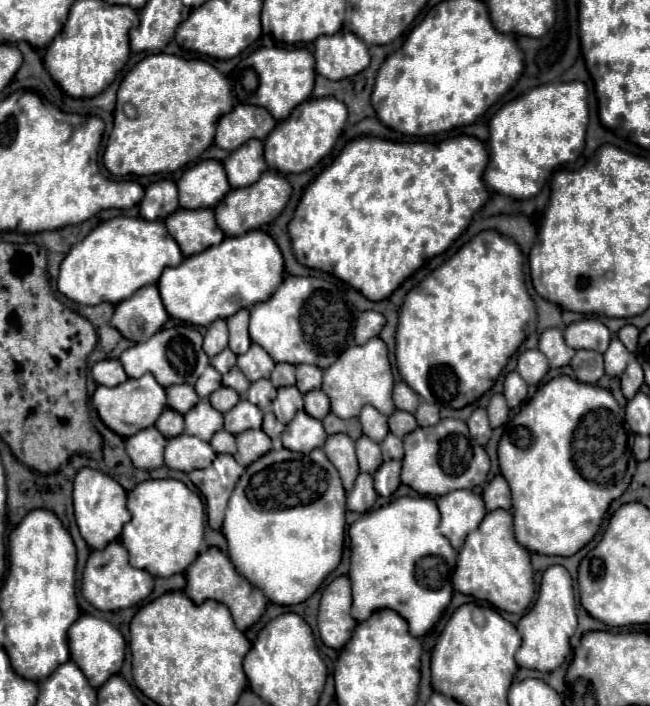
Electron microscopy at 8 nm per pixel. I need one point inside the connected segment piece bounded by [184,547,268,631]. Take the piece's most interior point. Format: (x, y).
(212, 576)

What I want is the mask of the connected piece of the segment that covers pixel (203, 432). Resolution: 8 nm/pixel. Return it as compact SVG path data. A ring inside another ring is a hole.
M202 399L198 401L198 405L194 405L194 409L190 409L186 415L184 415L184 421L186 421L186 429L184 433L190 433L194 437L202 437L202 441L210 441L212 435L216 431L222 429L224 425L224 419L222 419L222 413L218 413L208 399Z

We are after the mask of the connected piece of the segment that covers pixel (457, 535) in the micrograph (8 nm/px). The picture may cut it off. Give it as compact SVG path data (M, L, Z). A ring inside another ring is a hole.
M466 489L446 493L446 497L438 497L438 509L442 513L440 533L448 537L456 551L462 549L466 535L474 531L486 515L482 497Z

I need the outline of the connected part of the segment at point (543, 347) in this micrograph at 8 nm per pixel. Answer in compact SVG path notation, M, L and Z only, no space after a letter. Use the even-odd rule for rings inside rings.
M546 329L540 335L540 351L548 357L550 367L564 367L574 357L574 349L566 345L560 329Z

